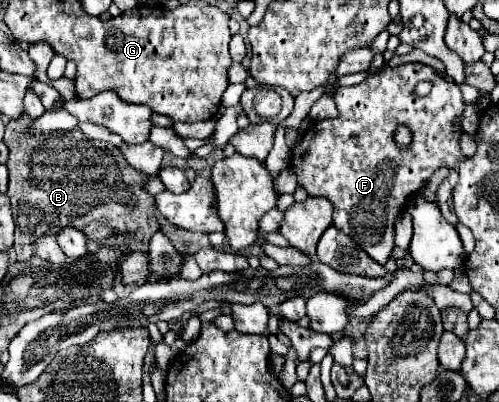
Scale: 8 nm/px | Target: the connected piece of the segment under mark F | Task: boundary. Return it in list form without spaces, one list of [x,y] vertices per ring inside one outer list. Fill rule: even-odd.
[[[404,63],[398,67],[382,67],[358,85],[340,87],[336,91],[336,107],[336,119],[314,121],[302,135],[302,141],[292,149],[292,167],[298,175],[298,185],[302,185],[310,195],[320,195],[332,201],[334,225],[350,235],[374,261],[384,265],[394,249],[394,221],[406,209],[408,199],[420,191],[438,167],[448,165],[452,169],[460,159],[452,121],[464,111],[464,99],[456,83],[448,83],[438,77],[428,65]],[[426,79],[432,81],[432,91],[426,97],[416,97],[414,87]],[[400,123],[406,123],[414,133],[414,143],[408,151],[398,151],[394,147],[392,135]]]

